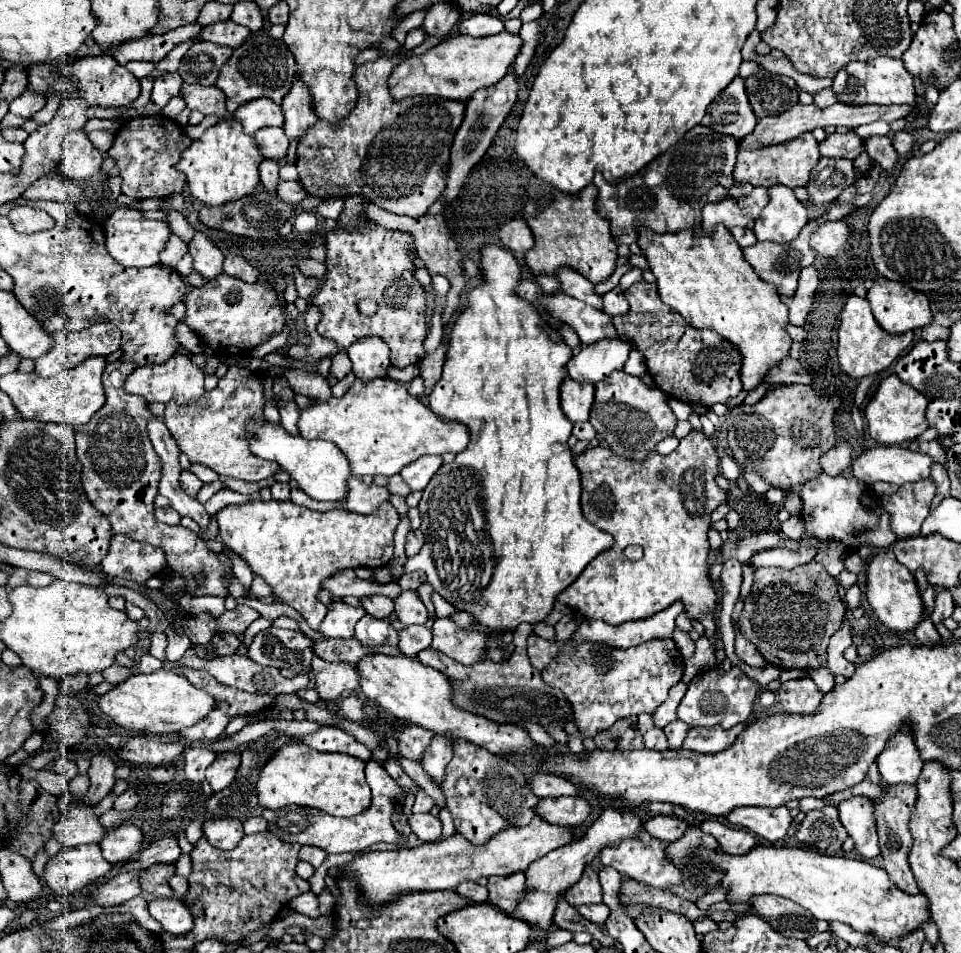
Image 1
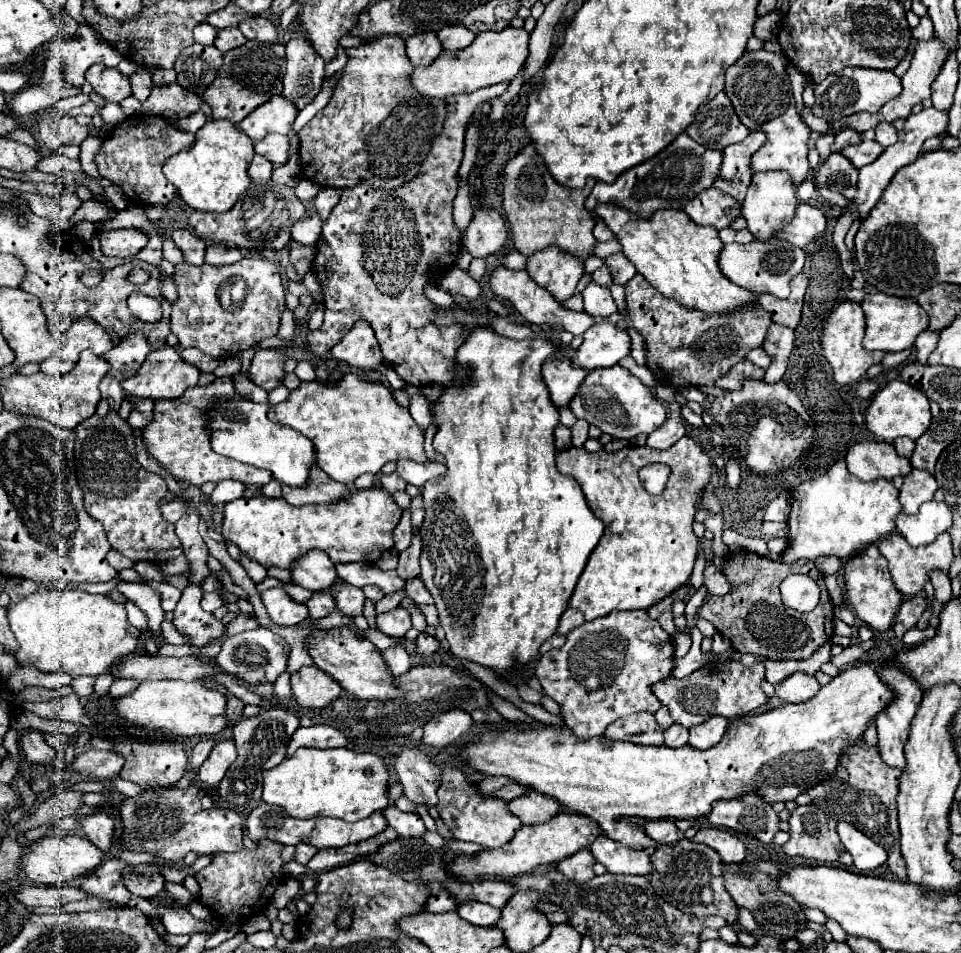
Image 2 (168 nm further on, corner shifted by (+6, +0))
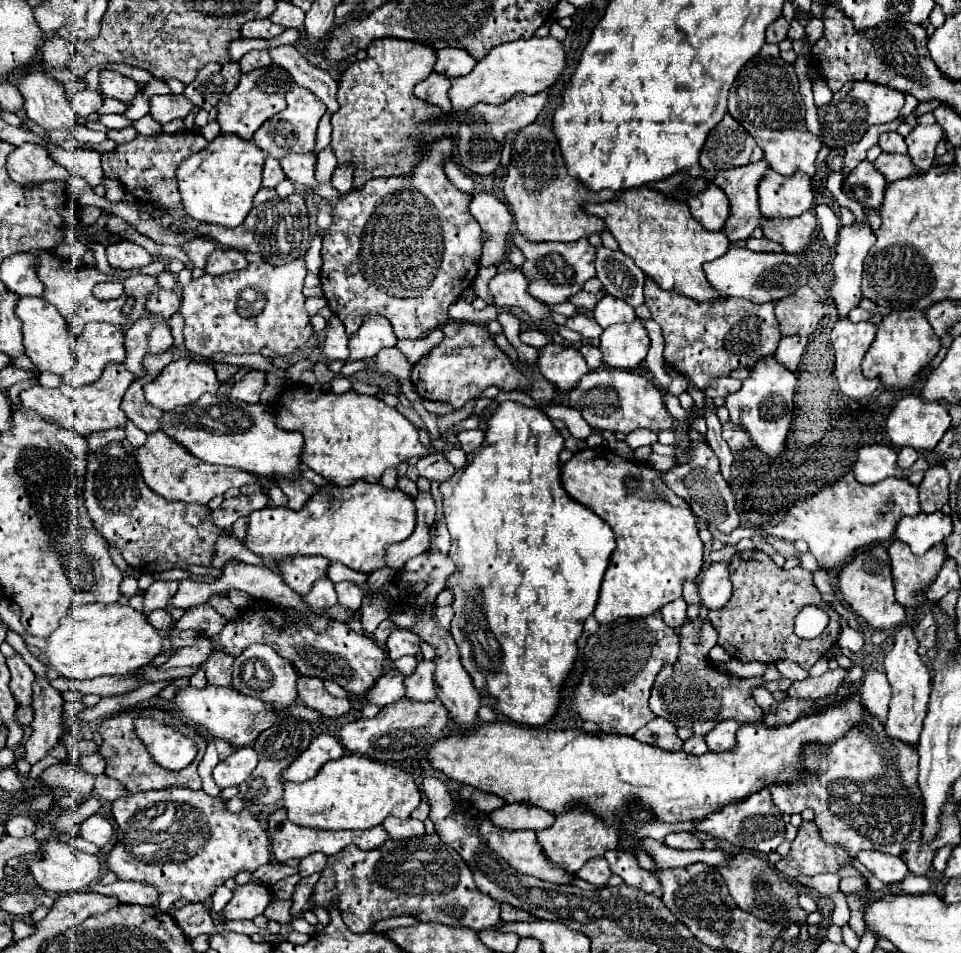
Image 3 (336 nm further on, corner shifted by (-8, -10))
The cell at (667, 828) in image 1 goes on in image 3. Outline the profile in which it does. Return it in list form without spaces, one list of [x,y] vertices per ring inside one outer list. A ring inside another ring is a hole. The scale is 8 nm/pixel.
[[[670,833],[666,835],[664,843],[672,849],[702,849],[702,841],[692,833]]]

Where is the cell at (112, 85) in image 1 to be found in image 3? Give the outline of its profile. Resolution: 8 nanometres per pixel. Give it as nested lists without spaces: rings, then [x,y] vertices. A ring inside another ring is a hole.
[[[102,69],[100,71],[100,89],[102,95],[124,101],[124,103],[132,103],[134,95],[138,93],[138,83],[118,71],[110,71],[110,69]]]

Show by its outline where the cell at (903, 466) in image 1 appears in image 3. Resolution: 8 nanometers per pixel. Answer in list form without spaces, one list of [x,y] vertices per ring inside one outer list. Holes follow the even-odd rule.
[[[888,445],[860,447],[852,471],[860,483],[878,483],[886,477],[902,477],[902,469],[896,463],[896,451]]]

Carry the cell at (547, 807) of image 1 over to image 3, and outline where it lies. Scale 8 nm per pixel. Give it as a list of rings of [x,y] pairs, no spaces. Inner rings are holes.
[[[510,803],[500,807],[498,811],[488,813],[490,821],[496,823],[496,827],[502,827],[506,831],[518,831],[518,829],[546,829],[554,823],[554,815],[550,811],[544,811],[540,807],[534,807],[532,803]]]

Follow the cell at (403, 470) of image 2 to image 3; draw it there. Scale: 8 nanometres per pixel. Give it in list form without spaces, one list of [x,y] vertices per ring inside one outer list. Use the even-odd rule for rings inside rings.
[[[432,453],[428,457],[422,457],[418,463],[416,463],[418,471],[422,477],[430,479],[430,481],[446,481],[454,475],[454,467],[448,463],[448,459],[444,457],[444,453]]]

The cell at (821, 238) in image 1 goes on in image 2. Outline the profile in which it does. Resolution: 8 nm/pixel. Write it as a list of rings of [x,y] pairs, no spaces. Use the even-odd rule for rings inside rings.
[[[800,203],[796,207],[794,219],[776,235],[780,239],[790,241],[796,247],[808,247],[810,243],[816,243],[826,231],[826,217],[818,207],[812,207],[808,203]]]

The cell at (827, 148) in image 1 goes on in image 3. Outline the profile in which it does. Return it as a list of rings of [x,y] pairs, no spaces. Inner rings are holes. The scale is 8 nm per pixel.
[[[880,153],[880,157],[874,161],[874,167],[892,183],[898,179],[906,179],[906,177],[914,177],[920,175],[922,171],[918,171],[912,165],[912,159],[908,155],[890,155],[890,153]]]

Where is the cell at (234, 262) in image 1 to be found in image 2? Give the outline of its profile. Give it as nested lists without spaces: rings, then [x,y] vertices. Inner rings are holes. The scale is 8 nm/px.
[[[210,245],[206,249],[206,263],[214,267],[224,267],[224,265],[234,265],[240,261],[242,253],[236,247],[226,247],[226,245]]]

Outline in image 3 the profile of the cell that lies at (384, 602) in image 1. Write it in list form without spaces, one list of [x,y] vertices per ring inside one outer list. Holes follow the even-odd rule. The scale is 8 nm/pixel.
[[[340,581],[340,583],[336,583],[336,593],[338,593],[338,603],[342,607],[358,609],[362,605],[364,591],[356,583],[352,583],[352,581]]]

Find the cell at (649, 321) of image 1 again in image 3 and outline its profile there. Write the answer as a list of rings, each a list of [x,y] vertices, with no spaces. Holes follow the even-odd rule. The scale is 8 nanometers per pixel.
[[[646,277],[644,305],[650,309],[652,319],[664,331],[664,359],[682,375],[690,377],[696,387],[706,387],[712,379],[724,377],[738,369],[740,361],[758,361],[760,357],[774,355],[780,329],[774,317],[774,303],[756,305],[746,299],[714,299],[714,303],[698,303],[666,291]]]

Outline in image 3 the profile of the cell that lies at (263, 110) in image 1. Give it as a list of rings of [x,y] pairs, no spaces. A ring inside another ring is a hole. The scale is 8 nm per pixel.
[[[292,83],[290,91],[286,93],[286,109],[274,115],[274,119],[270,119],[270,123],[266,123],[266,127],[262,127],[258,135],[254,135],[254,143],[266,155],[272,155],[276,159],[282,159],[286,153],[312,153],[316,143],[318,123],[324,113],[326,113],[326,105],[320,103],[312,91]]]

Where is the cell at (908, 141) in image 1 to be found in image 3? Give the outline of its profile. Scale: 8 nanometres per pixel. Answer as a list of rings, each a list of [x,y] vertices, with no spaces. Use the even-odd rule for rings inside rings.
[[[896,131],[882,133],[880,139],[878,139],[878,147],[880,147],[884,153],[906,153],[904,137],[898,135]]]

